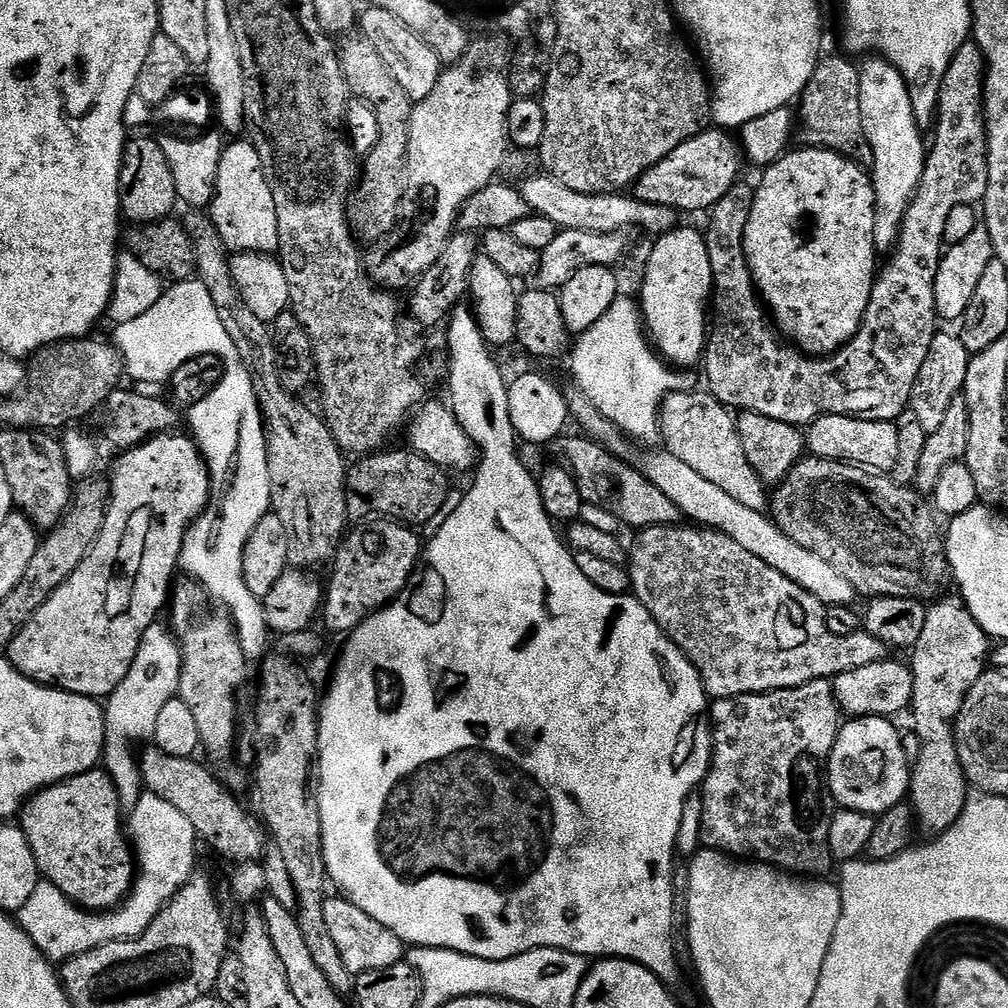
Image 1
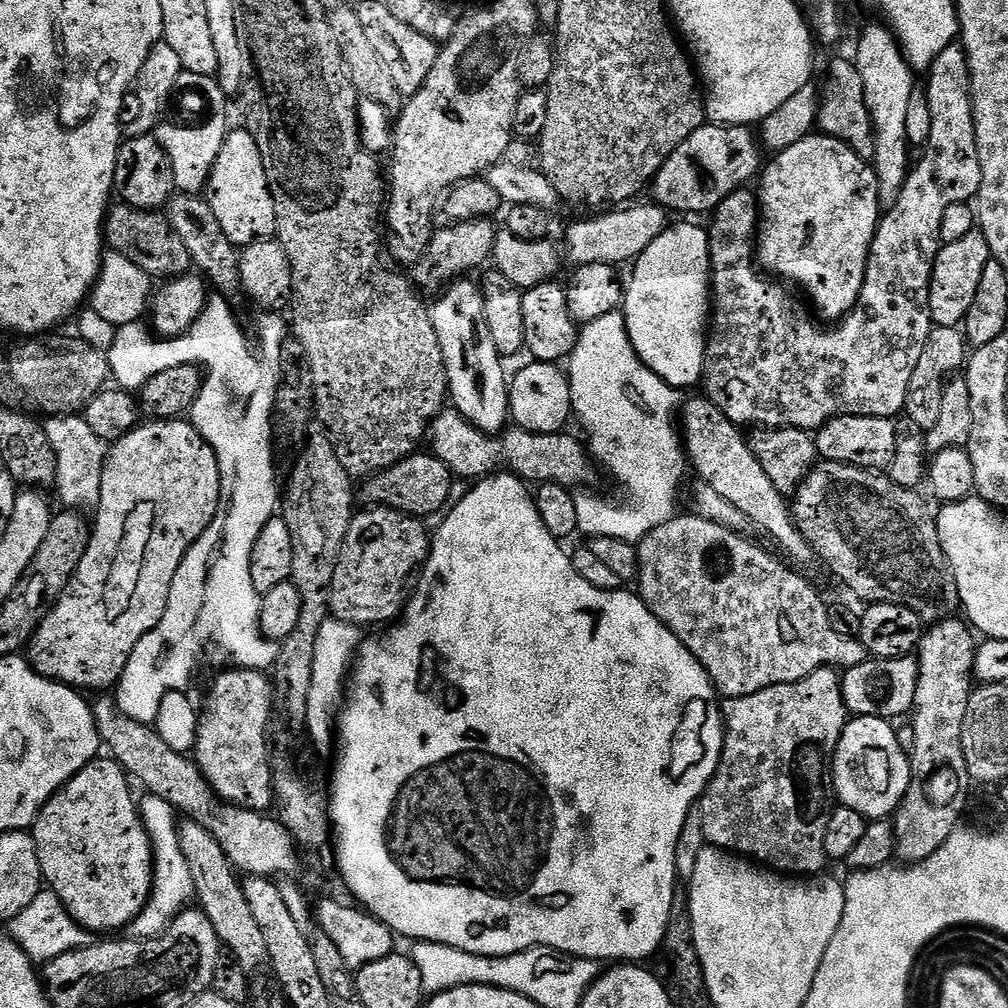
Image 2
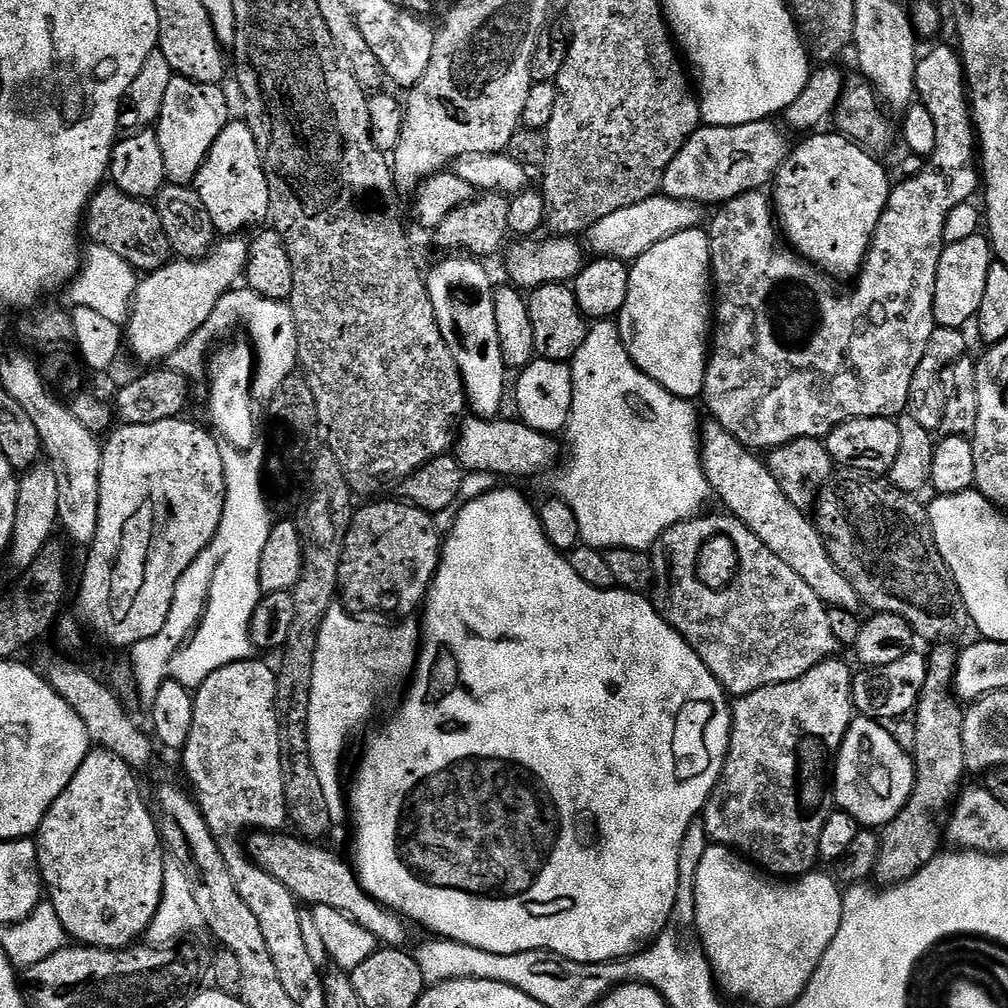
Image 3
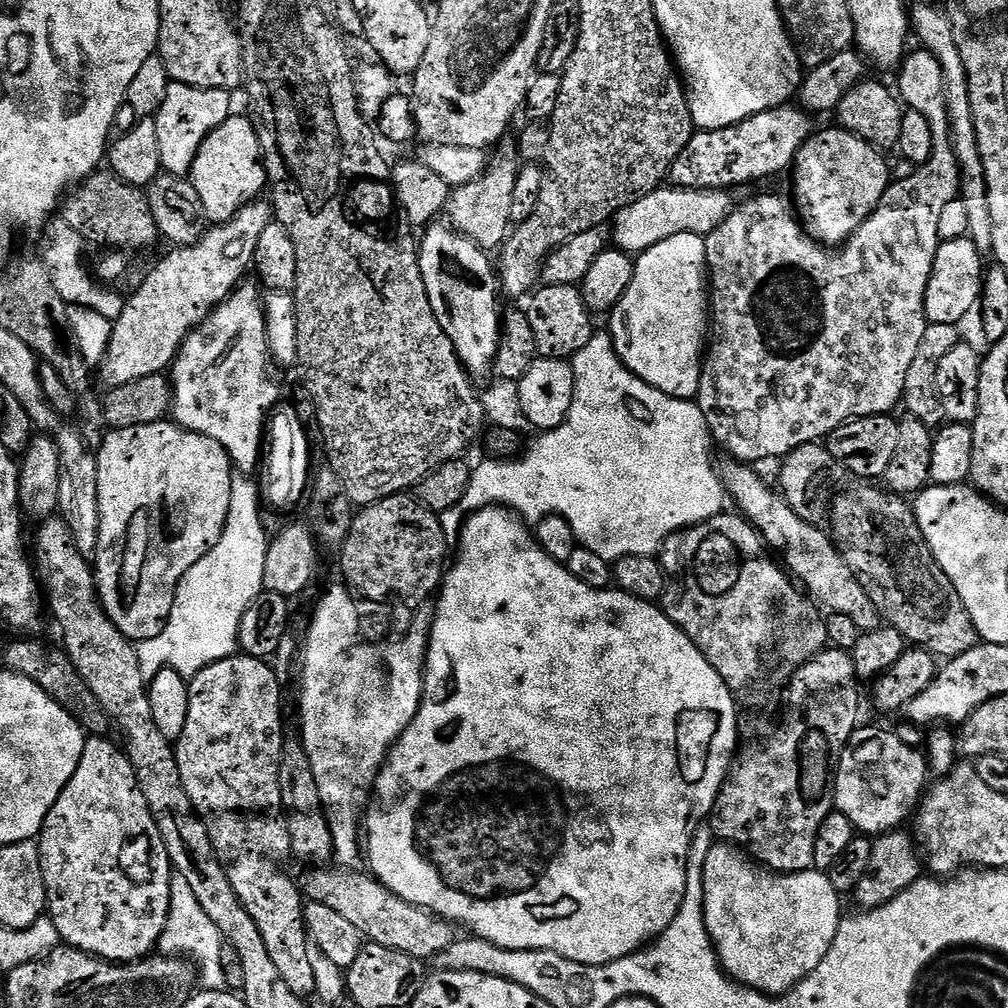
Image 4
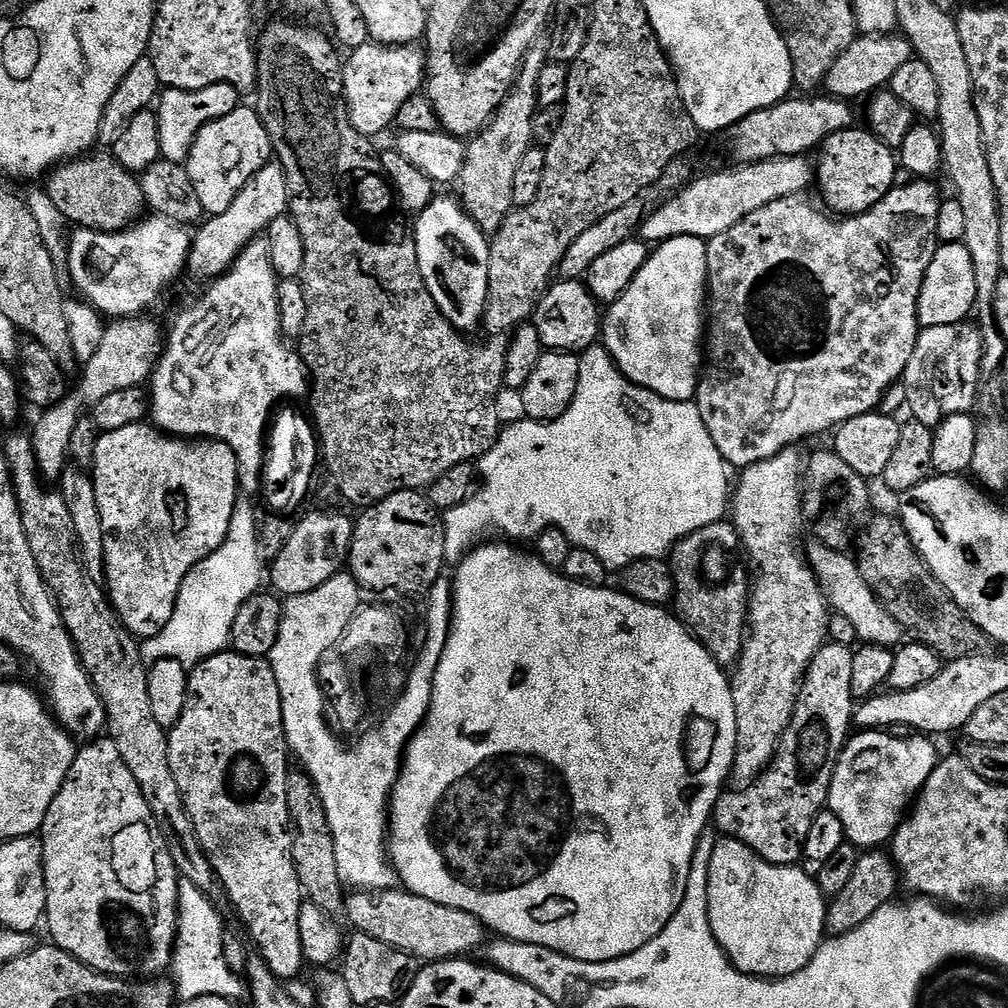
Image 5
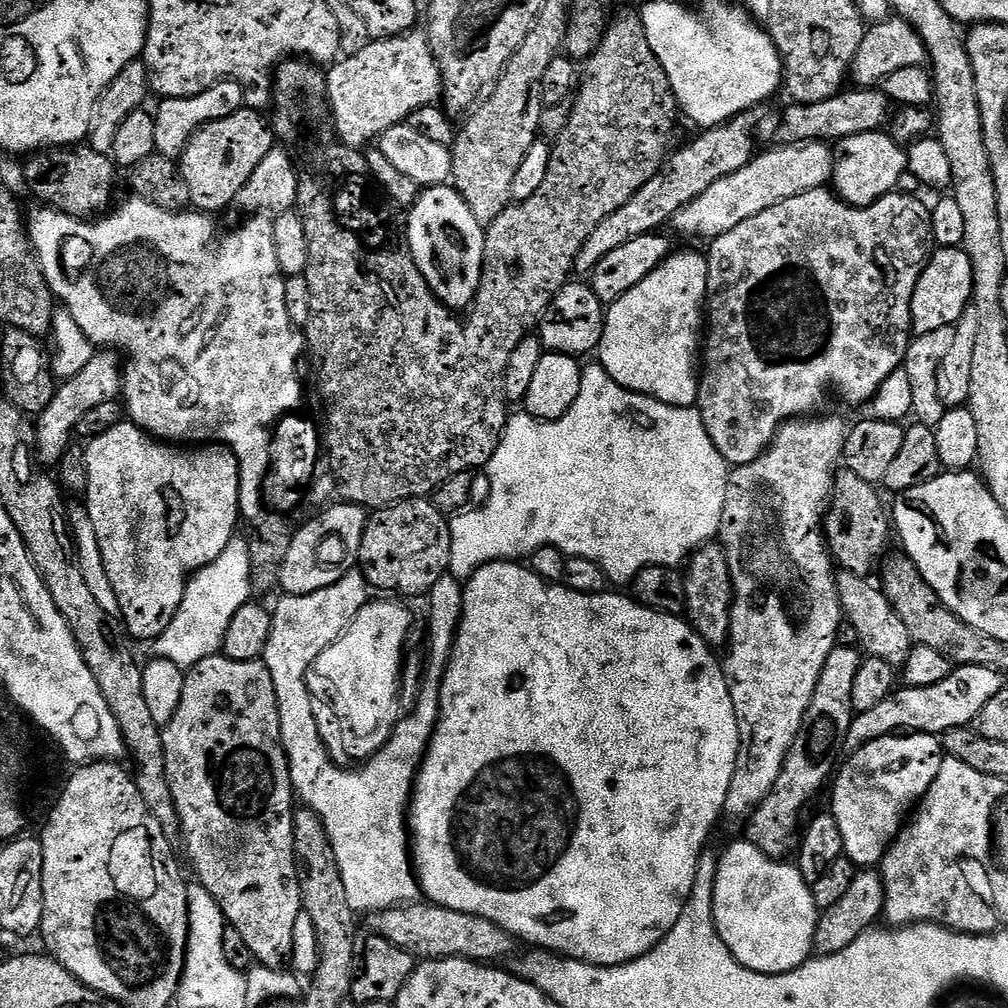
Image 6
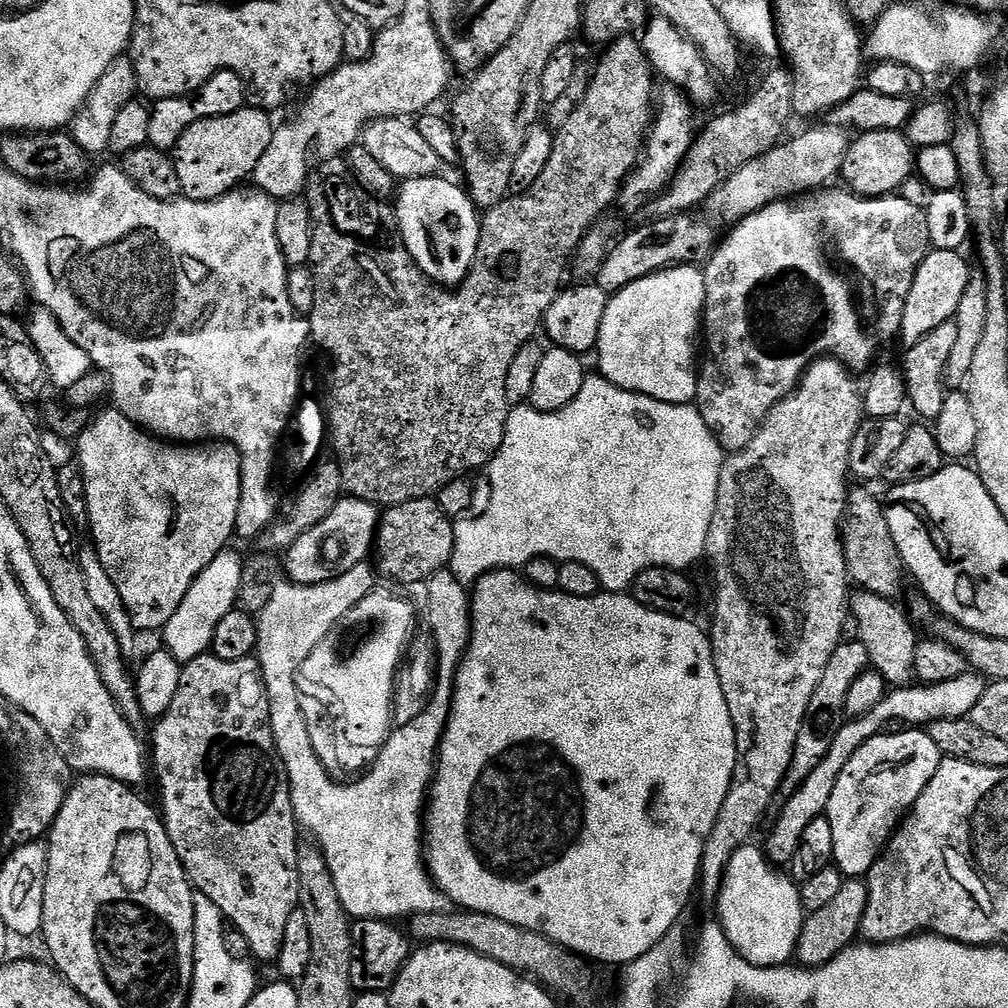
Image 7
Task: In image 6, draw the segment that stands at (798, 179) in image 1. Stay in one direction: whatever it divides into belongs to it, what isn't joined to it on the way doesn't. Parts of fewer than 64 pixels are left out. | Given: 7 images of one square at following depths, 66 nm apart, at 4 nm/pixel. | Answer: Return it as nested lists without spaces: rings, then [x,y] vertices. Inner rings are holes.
[[[887,131],[854,134],[845,140],[835,141],[830,184],[840,199],[857,208],[864,208],[897,191],[899,184],[896,183],[905,179],[907,166],[907,151]]]

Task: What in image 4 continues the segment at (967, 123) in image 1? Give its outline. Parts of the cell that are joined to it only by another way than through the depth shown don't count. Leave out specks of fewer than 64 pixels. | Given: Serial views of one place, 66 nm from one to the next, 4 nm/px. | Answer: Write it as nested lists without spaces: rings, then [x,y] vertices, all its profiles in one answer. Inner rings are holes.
[[[923,50],[909,51],[898,69],[895,87],[901,101],[915,115],[926,118],[930,122],[932,131],[932,153],[927,164],[921,164],[905,180],[889,183],[886,194],[880,205],[862,222],[857,232],[853,232],[850,239],[839,249],[833,250],[812,239],[800,223],[793,205],[788,204],[780,196],[756,196],[745,204],[737,203],[732,213],[719,224],[705,239],[706,258],[708,259],[707,275],[710,277],[710,343],[706,348],[706,355],[702,360],[700,370],[700,389],[695,401],[700,405],[702,414],[706,418],[706,426],[717,445],[720,444],[728,451],[731,459],[739,460],[749,466],[759,465],[759,460],[779,461],[789,456],[795,448],[803,444],[814,444],[823,441],[839,424],[861,416],[887,416],[895,404],[899,405],[904,398],[906,374],[918,355],[918,346],[922,346],[922,334],[926,334],[929,326],[924,299],[926,290],[934,270],[935,254],[941,243],[938,234],[938,221],[946,202],[954,202],[960,195],[960,167],[956,162],[956,155],[952,149],[952,131],[948,125],[948,111],[944,97],[944,79],[942,66],[929,52]]]

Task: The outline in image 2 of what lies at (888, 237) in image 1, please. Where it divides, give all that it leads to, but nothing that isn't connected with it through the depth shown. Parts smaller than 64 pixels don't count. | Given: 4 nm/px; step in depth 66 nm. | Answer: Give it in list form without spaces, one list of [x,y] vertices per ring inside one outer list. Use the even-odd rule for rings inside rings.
[[[872,24],[860,36],[860,41],[856,44],[856,56],[854,55],[856,69],[862,74],[862,90],[866,90],[866,106],[872,116],[872,127],[876,137],[876,159],[874,167],[876,177],[880,183],[880,198],[885,205],[890,206],[900,193],[900,188],[904,184],[910,171],[910,160],[908,164],[908,135],[906,134],[906,110],[910,110],[910,98],[914,95],[912,88],[912,76],[914,69],[904,56],[904,51],[900,48],[900,41],[896,39],[891,28]]]

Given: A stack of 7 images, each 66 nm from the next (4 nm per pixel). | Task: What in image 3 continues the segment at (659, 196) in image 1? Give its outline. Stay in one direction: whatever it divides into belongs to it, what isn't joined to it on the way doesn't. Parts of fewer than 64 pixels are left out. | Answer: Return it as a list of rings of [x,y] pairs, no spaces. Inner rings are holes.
[[[767,119],[746,122],[742,126],[697,128],[664,171],[663,195],[701,206],[719,206],[743,192],[767,189],[775,181],[776,171],[783,166],[790,151],[790,143],[784,137],[785,129],[779,123],[772,123],[776,122]]]

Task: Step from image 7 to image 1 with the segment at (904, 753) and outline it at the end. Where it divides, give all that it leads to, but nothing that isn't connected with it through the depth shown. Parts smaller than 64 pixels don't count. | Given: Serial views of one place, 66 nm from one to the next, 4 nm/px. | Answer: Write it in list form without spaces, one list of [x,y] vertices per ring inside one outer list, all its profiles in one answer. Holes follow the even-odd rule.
[[[882,716],[852,718],[841,727],[832,753],[826,761],[826,787],[831,799],[841,808],[853,808],[859,812],[879,814],[890,811],[901,803],[910,792],[910,762],[902,754],[901,729],[892,725],[891,719]]]

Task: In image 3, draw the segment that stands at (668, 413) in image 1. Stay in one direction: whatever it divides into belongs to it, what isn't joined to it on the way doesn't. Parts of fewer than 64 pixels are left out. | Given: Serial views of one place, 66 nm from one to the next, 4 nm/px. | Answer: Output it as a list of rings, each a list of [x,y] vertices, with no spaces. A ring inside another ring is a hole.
[[[708,418],[703,421],[700,434],[700,464],[712,488],[712,496],[725,504],[727,511],[736,519],[741,520],[751,532],[774,550],[814,594],[827,604],[829,608],[841,608],[859,613],[862,608],[860,595],[850,586],[850,582],[834,566],[830,554],[826,550],[824,540],[815,523],[806,517],[805,509],[794,506],[786,494],[782,494],[782,486],[770,474],[765,461],[760,460],[755,451],[742,446],[728,430],[722,430],[717,420]]]

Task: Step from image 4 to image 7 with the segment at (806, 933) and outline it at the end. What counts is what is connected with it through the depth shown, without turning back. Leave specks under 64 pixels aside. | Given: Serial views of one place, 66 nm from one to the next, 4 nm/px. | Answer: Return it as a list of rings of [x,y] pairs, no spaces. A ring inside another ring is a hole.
[[[752,847],[740,848],[738,854],[730,858],[714,911],[720,915],[720,929],[739,956],[759,968],[778,968],[795,957],[806,913],[797,881],[791,875],[783,876],[780,873],[783,871],[773,867],[761,849],[759,852]]]

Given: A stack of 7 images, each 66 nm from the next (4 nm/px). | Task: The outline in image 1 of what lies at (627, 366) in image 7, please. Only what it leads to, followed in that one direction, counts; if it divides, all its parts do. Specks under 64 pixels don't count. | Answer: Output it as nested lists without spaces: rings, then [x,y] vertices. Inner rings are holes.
[[[677,226],[653,244],[638,295],[646,335],[665,361],[699,365],[710,331],[712,271],[708,241],[701,231]]]

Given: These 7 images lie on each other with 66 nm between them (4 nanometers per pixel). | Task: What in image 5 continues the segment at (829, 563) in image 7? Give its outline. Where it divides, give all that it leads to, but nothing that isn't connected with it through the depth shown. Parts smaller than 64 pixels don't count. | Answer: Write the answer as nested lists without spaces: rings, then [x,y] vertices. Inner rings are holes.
[[[795,447],[786,448],[774,458],[758,462],[739,473],[740,485],[735,485],[730,500],[730,520],[740,536],[743,551],[748,551],[756,576],[751,577],[748,593],[748,619],[744,648],[730,676],[734,714],[736,715],[736,757],[732,763],[730,784],[743,790],[752,785],[768,769],[776,756],[776,747],[790,726],[800,696],[800,686],[808,665],[820,653],[828,640],[828,599],[820,588],[805,549],[800,548],[800,528],[805,527],[802,503],[802,456]]]

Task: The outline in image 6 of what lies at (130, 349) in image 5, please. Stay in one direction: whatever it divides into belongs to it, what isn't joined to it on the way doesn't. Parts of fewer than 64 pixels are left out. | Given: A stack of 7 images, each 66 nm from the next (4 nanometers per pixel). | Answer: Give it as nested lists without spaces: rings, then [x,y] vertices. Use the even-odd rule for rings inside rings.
[[[96,350],[86,366],[71,373],[55,389],[53,400],[39,414],[36,425],[36,450],[41,465],[59,465],[63,452],[74,440],[72,430],[76,430],[80,419],[88,410],[107,400],[116,400],[122,392],[122,360],[115,351]]]

